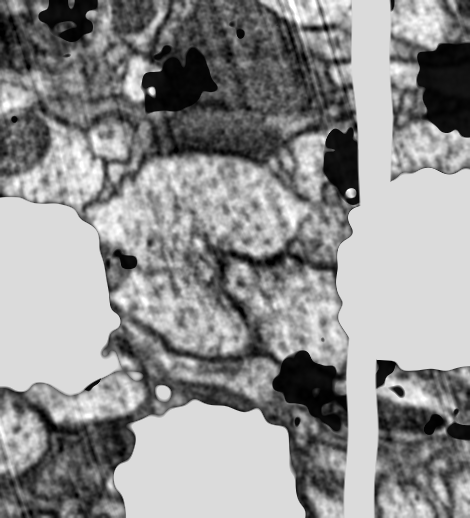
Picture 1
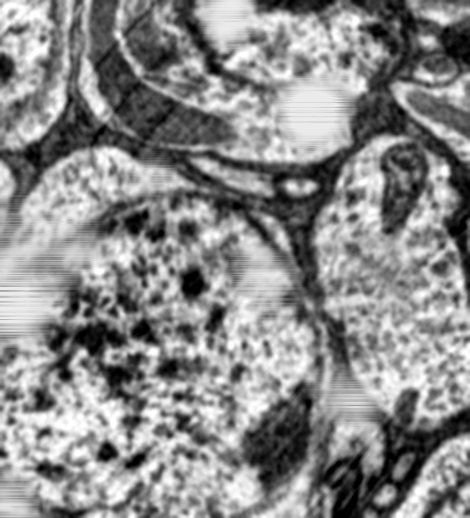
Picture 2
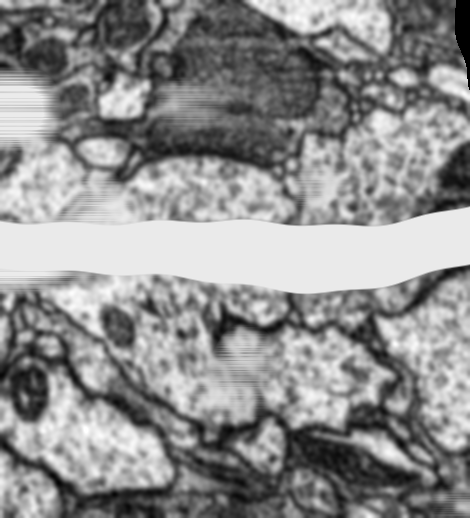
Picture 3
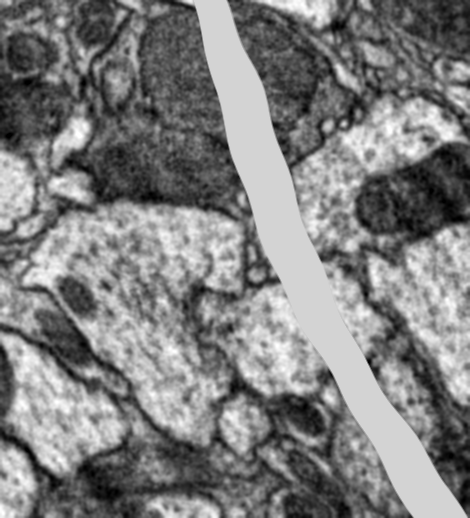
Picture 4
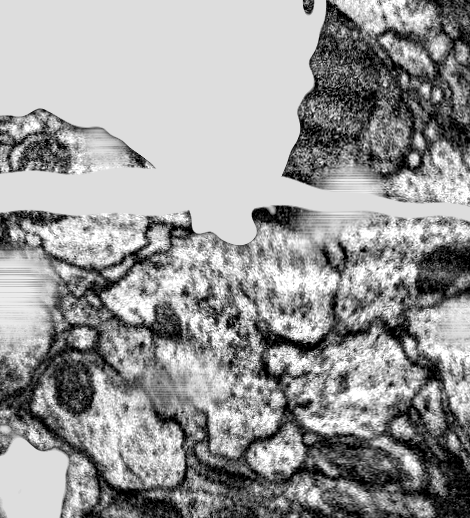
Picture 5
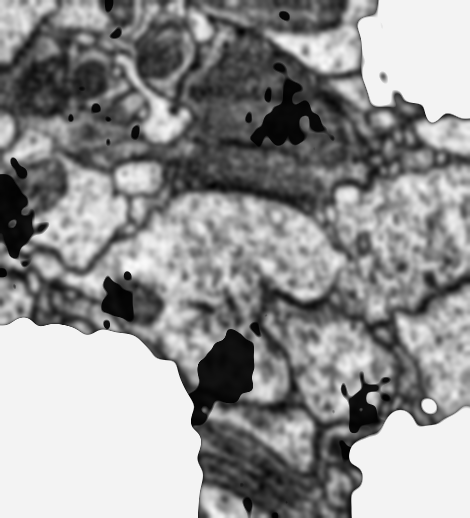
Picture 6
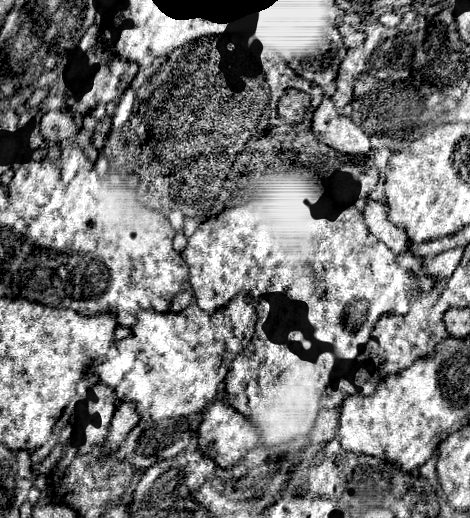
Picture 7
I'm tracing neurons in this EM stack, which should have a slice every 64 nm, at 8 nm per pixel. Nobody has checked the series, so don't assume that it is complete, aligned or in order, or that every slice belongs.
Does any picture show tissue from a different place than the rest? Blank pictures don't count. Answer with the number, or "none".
2

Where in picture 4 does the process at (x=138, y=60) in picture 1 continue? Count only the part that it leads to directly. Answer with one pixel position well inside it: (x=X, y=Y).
(x=73, y=139)

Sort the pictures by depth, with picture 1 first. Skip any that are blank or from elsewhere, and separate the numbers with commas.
1, 6, 3, 5, 7, 4

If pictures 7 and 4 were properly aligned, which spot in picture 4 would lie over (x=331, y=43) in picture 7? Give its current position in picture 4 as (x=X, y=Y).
(x=75, y=19)

